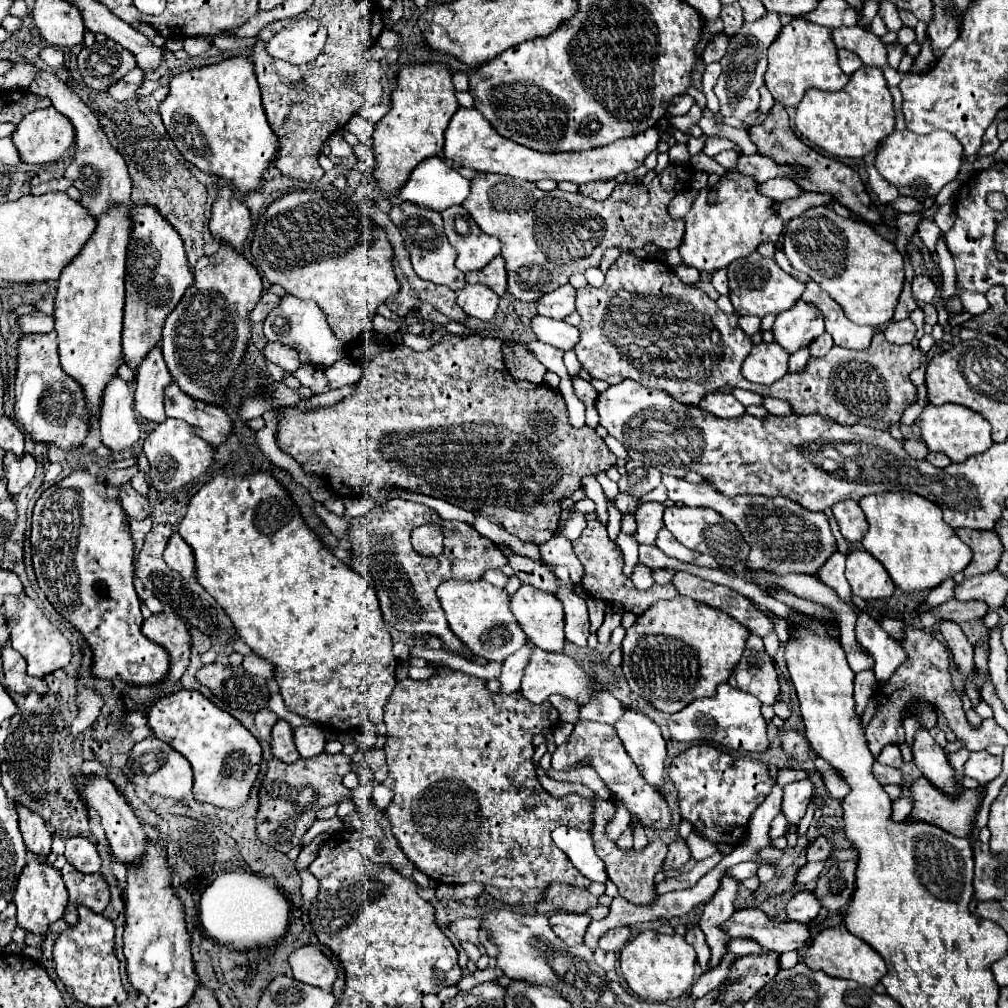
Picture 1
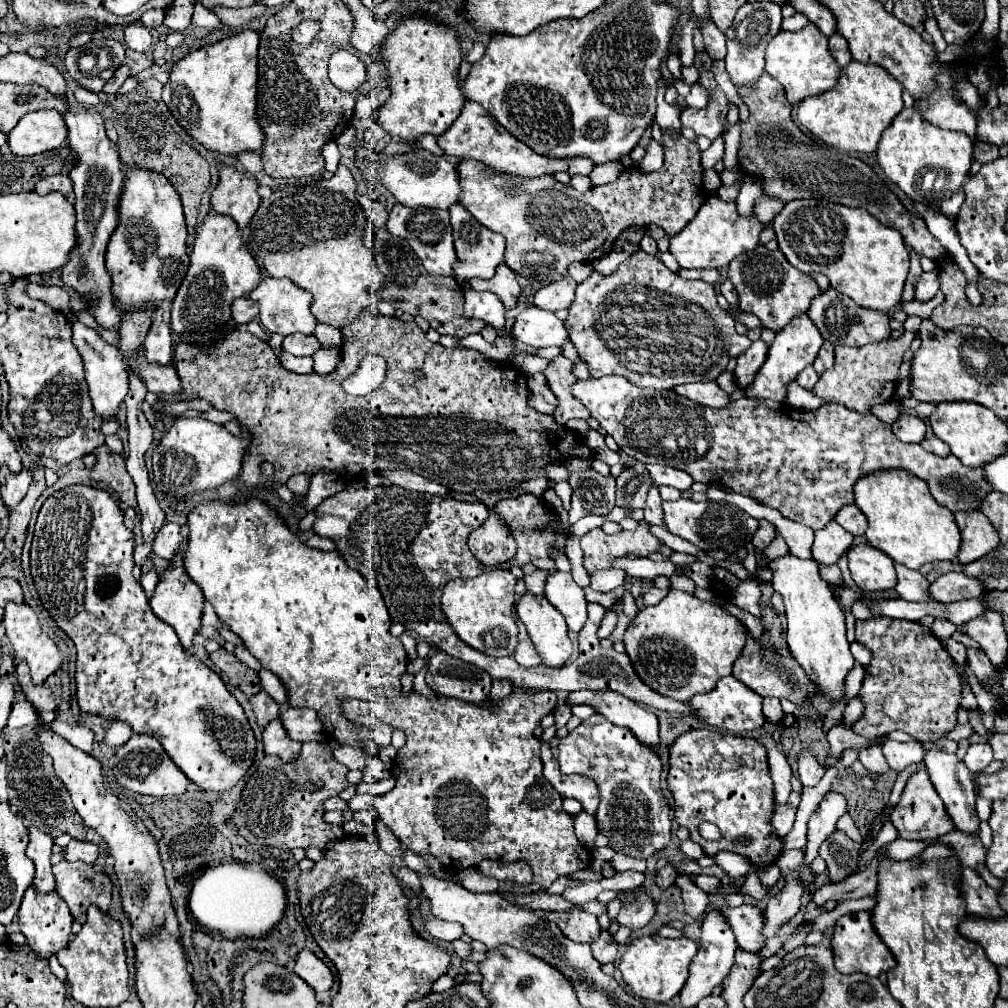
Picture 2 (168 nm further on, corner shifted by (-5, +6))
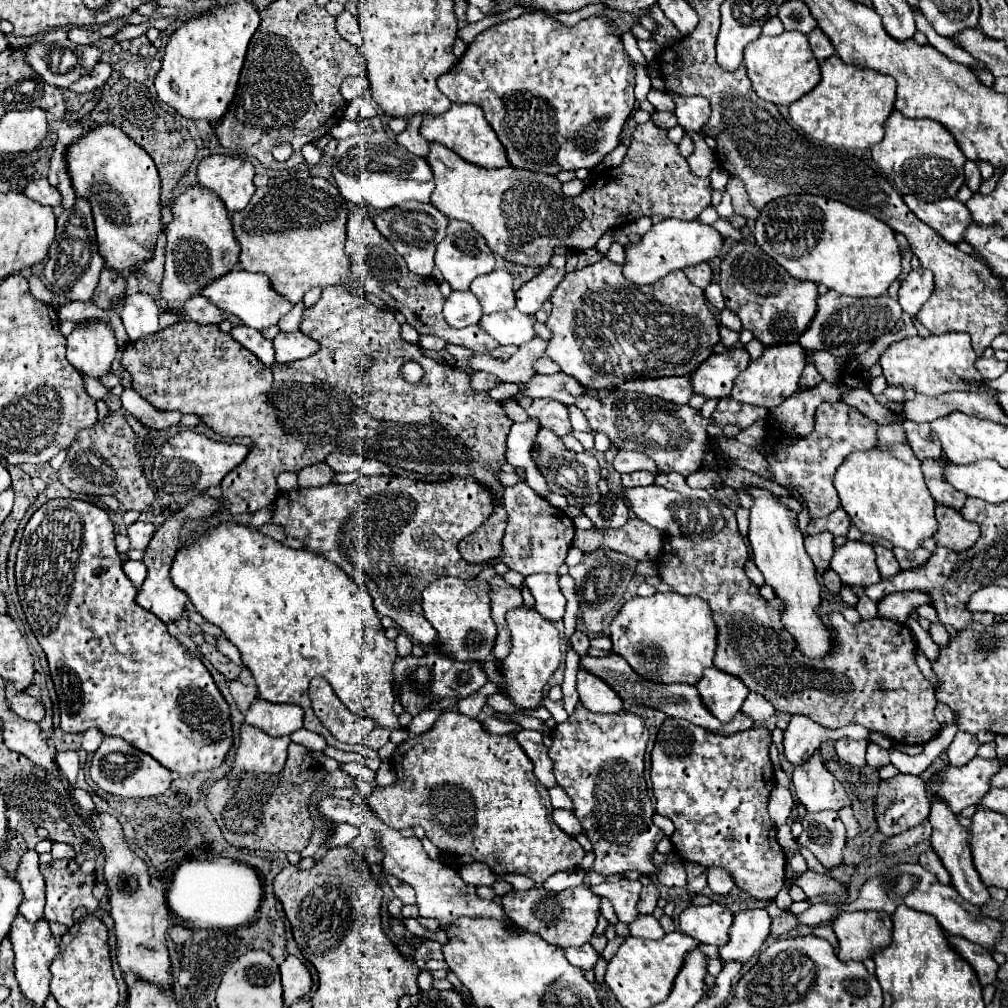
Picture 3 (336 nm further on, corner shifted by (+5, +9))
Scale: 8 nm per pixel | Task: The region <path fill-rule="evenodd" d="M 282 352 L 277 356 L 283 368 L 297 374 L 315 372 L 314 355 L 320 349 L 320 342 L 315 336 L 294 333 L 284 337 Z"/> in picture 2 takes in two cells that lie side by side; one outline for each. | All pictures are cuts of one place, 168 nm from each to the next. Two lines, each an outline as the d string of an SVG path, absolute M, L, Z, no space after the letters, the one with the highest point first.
M299 332L284 337L281 349L296 357L311 356L320 349L320 342L315 336Z
M281 352L277 356L279 364L283 365L283 368L289 369L289 371L297 374L310 374L315 372L315 364L312 356L296 357L290 355L290 353Z

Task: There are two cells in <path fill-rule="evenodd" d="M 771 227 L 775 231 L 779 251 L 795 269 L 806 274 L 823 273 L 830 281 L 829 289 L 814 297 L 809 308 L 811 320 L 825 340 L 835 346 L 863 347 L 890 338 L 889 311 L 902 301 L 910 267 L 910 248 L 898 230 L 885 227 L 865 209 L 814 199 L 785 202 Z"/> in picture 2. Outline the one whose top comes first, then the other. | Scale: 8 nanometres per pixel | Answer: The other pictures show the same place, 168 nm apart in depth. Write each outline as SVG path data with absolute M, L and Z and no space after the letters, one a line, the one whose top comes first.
M803 199L785 202L780 214L776 215L771 227L779 243L779 251L795 269L806 274L817 272L829 279L830 285L854 300L859 307L887 313L900 305L903 287L909 273L910 248L902 234L896 229L885 227L865 209L852 208L825 200Z
M832 286L821 291L810 303L809 314L822 337L835 346L863 347L890 338L889 312L883 313L855 305L851 297L838 293Z

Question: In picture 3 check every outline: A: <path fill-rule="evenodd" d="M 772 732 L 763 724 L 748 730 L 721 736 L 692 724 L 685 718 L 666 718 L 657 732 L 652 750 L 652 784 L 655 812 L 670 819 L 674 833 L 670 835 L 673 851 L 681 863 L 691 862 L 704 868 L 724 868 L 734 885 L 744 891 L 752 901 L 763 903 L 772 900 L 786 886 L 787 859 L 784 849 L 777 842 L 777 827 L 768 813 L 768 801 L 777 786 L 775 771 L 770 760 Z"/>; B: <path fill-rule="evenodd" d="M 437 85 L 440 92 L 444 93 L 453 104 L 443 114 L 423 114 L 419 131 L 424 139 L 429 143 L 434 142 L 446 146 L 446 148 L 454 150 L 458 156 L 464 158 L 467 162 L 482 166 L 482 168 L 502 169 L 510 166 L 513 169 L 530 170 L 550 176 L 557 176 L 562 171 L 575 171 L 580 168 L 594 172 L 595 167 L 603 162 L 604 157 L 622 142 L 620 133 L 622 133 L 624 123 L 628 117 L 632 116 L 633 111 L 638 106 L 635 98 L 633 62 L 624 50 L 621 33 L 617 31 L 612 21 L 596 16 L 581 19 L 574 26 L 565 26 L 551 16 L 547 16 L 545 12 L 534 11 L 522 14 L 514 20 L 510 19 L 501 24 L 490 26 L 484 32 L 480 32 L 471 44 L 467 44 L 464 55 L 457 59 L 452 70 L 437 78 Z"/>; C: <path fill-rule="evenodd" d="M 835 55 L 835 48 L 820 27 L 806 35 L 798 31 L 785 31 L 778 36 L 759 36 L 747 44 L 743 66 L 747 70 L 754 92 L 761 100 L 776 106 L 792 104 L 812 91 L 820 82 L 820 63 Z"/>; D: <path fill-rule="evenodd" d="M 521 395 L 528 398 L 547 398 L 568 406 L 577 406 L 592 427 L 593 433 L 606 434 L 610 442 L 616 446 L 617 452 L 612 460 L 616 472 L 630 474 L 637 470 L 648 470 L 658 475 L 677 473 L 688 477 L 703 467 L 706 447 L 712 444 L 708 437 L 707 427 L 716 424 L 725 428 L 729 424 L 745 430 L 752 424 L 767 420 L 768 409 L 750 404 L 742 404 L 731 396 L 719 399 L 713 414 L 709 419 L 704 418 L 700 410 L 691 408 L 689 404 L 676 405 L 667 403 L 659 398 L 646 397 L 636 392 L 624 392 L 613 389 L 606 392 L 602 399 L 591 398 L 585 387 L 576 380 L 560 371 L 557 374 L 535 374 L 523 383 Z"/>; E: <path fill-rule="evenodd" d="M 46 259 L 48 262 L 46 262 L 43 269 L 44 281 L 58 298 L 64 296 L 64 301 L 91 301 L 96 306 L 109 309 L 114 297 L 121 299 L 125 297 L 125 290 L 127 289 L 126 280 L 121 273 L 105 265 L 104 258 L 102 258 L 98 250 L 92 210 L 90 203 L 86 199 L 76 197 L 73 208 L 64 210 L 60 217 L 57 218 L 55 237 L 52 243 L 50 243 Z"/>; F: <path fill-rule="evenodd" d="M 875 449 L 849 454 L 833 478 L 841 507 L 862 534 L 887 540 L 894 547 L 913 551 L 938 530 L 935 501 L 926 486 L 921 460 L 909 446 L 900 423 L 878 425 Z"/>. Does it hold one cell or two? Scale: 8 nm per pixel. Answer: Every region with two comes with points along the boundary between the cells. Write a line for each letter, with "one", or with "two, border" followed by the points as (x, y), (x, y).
A: one
B: two, border (453, 103), (469, 102), (476, 104), (480, 108), (485, 120), (503, 146), (510, 165)
C: two, border (807, 35), (811, 52), (819, 63)
D: two, border (617, 450), (637, 449), (645, 453), (658, 468), (659, 472)
E: two, border (104, 264), (98, 274), (98, 280), (93, 289), (91, 301)
F: one

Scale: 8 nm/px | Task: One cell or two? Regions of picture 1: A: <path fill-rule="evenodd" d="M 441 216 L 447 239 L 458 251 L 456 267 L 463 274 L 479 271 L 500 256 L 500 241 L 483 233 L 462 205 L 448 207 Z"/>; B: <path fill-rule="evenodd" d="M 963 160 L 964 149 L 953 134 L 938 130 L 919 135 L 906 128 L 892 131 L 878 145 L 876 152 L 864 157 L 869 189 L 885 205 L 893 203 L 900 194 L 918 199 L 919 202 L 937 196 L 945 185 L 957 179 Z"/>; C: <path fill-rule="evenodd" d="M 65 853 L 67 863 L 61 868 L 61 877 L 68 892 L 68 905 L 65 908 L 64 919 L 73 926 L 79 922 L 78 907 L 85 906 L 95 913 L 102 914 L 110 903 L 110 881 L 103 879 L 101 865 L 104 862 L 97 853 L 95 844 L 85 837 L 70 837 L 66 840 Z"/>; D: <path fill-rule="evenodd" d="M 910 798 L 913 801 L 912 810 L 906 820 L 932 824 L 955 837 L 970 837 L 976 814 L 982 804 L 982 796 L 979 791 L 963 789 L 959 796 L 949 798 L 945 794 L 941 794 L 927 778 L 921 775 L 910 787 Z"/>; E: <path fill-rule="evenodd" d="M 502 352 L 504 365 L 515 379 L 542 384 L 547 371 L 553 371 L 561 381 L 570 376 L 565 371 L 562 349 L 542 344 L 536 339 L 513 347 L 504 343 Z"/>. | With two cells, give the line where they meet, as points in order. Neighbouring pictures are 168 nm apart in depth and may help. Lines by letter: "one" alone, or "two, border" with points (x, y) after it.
A: one
B: two, border (876, 152), (873, 160), (874, 168), (899, 194)
C: two, border (67, 863), (85, 874), (101, 871)
D: one
E: two, border (521, 345), (535, 357), (548, 370)

